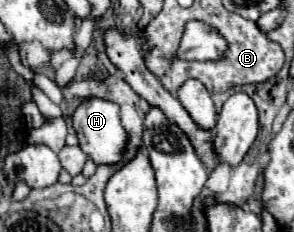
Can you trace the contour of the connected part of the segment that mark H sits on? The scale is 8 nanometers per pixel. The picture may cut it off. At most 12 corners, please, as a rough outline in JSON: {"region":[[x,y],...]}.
{"region":[[90,98],[72,120],[94,164],[116,164],[128,144],[118,104]]}

